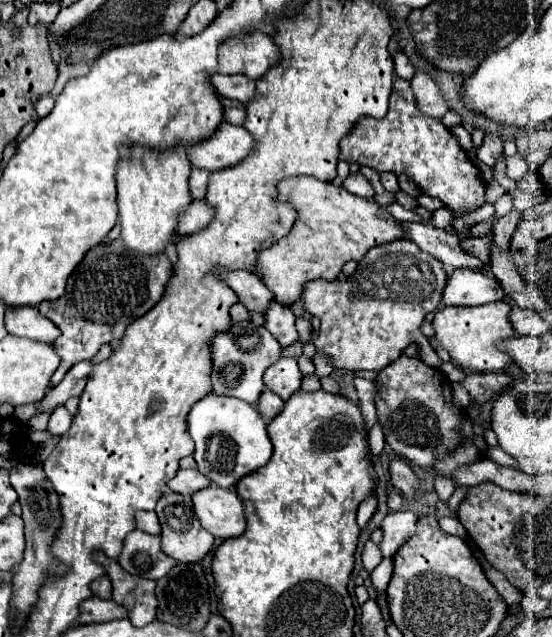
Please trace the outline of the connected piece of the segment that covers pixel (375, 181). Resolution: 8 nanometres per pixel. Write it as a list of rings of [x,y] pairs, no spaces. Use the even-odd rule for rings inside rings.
[[[362,166],[360,171],[369,180],[376,194],[381,194],[385,191],[380,181],[379,172],[366,166]]]

